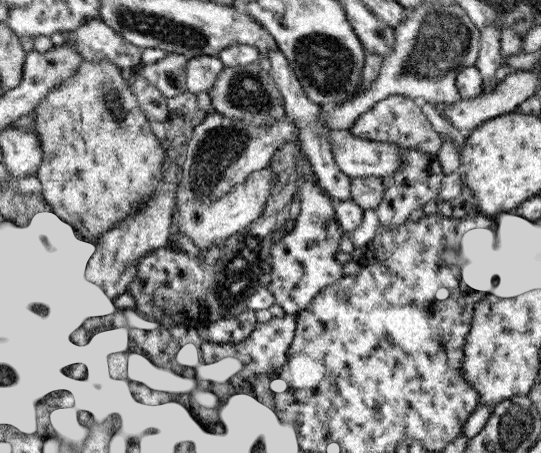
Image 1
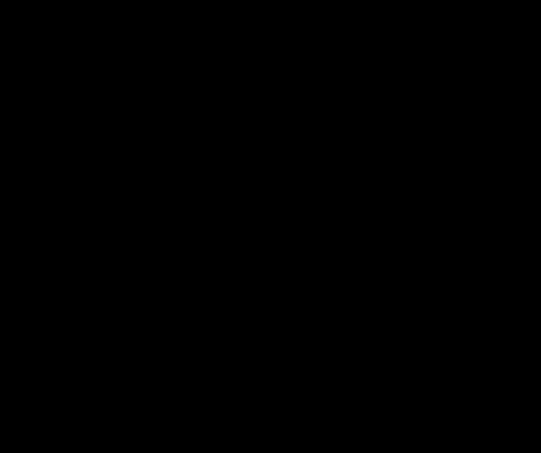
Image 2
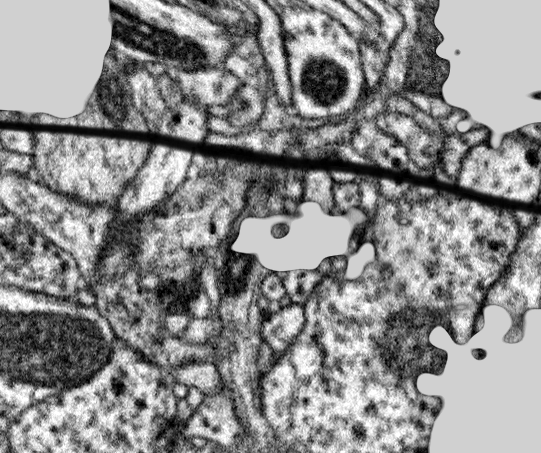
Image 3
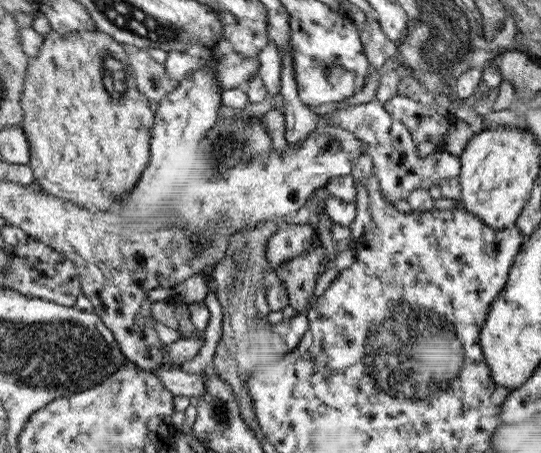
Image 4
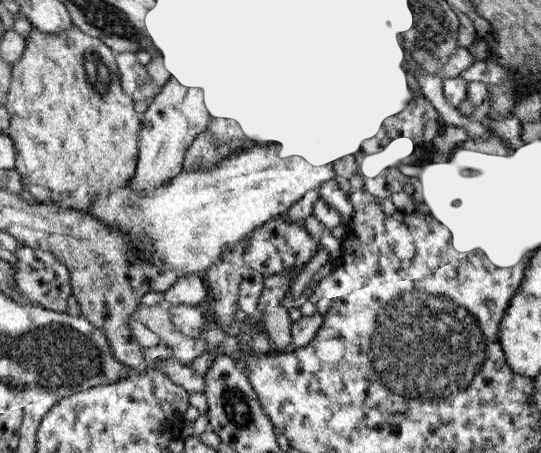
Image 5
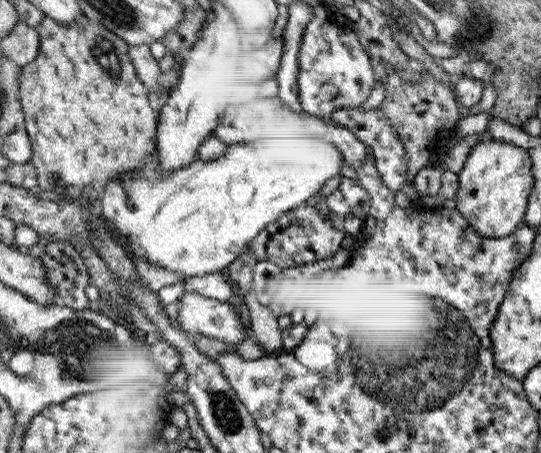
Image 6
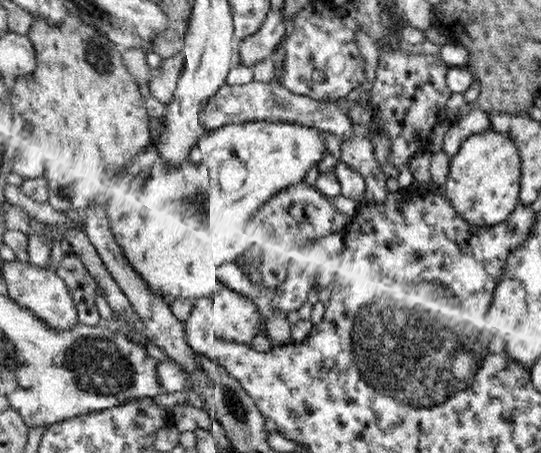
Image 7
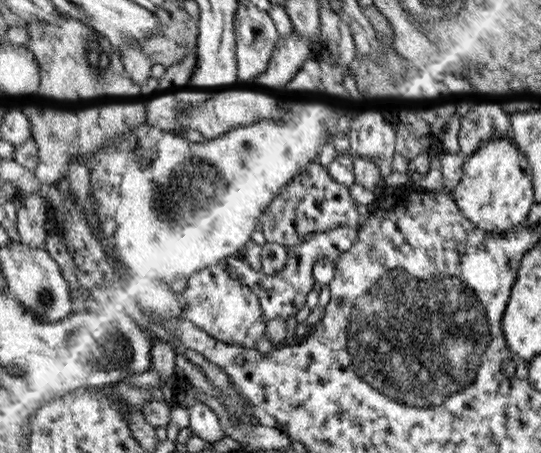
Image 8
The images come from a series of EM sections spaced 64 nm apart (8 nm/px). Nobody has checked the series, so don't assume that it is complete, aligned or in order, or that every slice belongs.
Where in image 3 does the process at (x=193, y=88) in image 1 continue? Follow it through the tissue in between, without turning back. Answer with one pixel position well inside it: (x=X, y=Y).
(x=212, y=87)

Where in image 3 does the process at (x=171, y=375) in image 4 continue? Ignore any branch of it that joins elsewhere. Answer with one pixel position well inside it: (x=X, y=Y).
(x=206, y=376)

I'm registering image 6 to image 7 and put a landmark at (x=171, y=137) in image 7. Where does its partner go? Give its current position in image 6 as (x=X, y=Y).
(x=177, y=128)

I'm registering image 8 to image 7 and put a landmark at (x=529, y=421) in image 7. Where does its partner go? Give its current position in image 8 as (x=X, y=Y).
(x=527, y=420)

